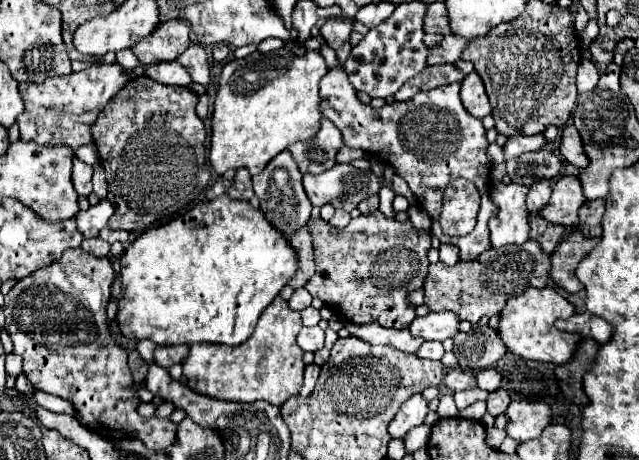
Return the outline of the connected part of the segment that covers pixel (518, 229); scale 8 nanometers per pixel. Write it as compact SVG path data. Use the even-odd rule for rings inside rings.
M492 184L490 196L500 206L500 212L490 220L490 242L494 248L506 244L522 244L528 240L528 210L526 196L530 188L522 184Z

